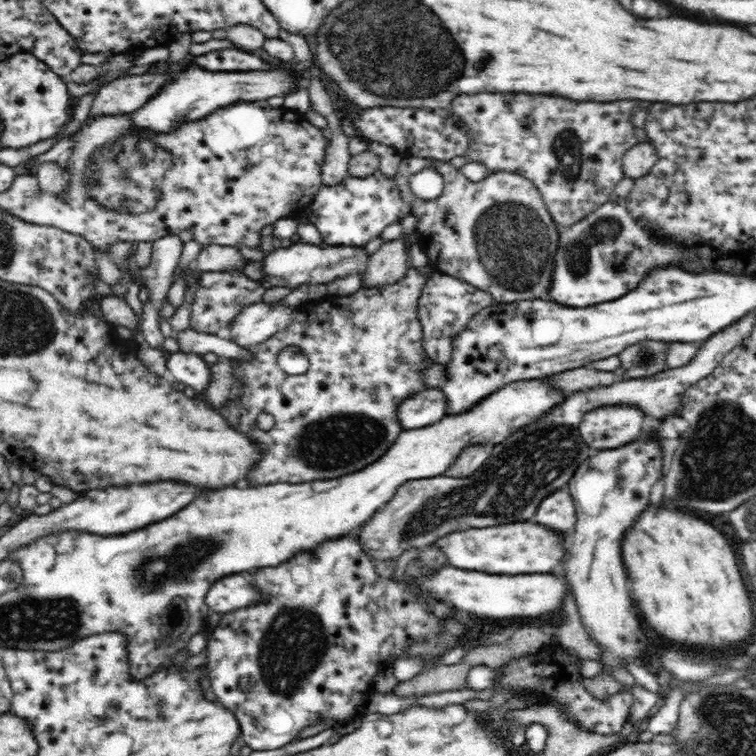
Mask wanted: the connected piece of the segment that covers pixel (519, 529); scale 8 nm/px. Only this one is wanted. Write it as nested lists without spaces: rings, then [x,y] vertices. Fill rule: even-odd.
[[[512,522],[504,526],[469,528],[437,538],[432,546],[441,550],[448,564],[462,570],[480,570],[488,574],[548,574],[562,559],[564,534],[552,532],[540,524]]]

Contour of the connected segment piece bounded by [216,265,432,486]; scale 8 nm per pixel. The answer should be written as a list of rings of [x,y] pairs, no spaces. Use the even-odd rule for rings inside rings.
[[[412,265],[412,267],[406,271],[406,274],[394,284],[389,284],[385,287],[361,288],[354,292],[354,294],[349,294],[344,297],[328,294],[321,300],[308,303],[286,328],[268,337],[268,340],[252,347],[250,349],[250,353],[252,353],[250,360],[234,359],[234,375],[236,375],[236,380],[240,381],[238,385],[242,385],[242,390],[240,390],[241,400],[234,402],[234,404],[230,406],[220,406],[220,408],[216,408],[216,410],[230,422],[230,426],[238,426],[238,430],[242,430],[244,434],[250,434],[250,438],[254,438],[254,440],[256,440],[258,444],[262,444],[262,448],[264,448],[264,458],[262,458],[262,462],[258,462],[258,466],[250,472],[250,478],[246,480],[248,486],[270,484],[270,482],[294,482],[294,484],[298,484],[298,482],[310,482],[310,480],[318,480],[318,478],[338,478],[338,476],[342,476],[342,474],[350,474],[350,472],[354,472],[354,470],[362,470],[362,466],[368,466],[370,462],[374,462],[374,460],[377,461],[378,458],[386,452],[386,449],[403,431],[397,417],[397,406],[406,400],[406,398],[412,398],[412,396],[418,394],[418,391],[426,389],[423,378],[421,378],[421,372],[432,360],[425,354],[424,347],[422,346],[422,327],[417,315],[418,297],[421,295],[422,287],[426,284],[426,281],[426,275],[420,273],[420,271]],[[288,346],[295,346],[308,358],[309,367],[304,374],[288,374],[277,366],[278,354],[280,354],[284,348],[288,348]],[[262,412],[274,416],[274,426],[270,430],[262,430],[256,423],[256,418],[258,418]]]

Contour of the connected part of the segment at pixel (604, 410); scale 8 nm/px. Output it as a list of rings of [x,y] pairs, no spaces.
[[[629,404],[598,407],[585,412],[579,431],[592,448],[618,448],[642,437],[643,412]]]

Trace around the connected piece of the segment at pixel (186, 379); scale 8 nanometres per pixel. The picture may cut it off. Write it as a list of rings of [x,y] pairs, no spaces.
[[[180,350],[173,352],[167,358],[167,369],[175,376],[175,380],[183,382],[185,386],[191,386],[198,397],[211,381],[208,363],[202,356],[194,353]]]

